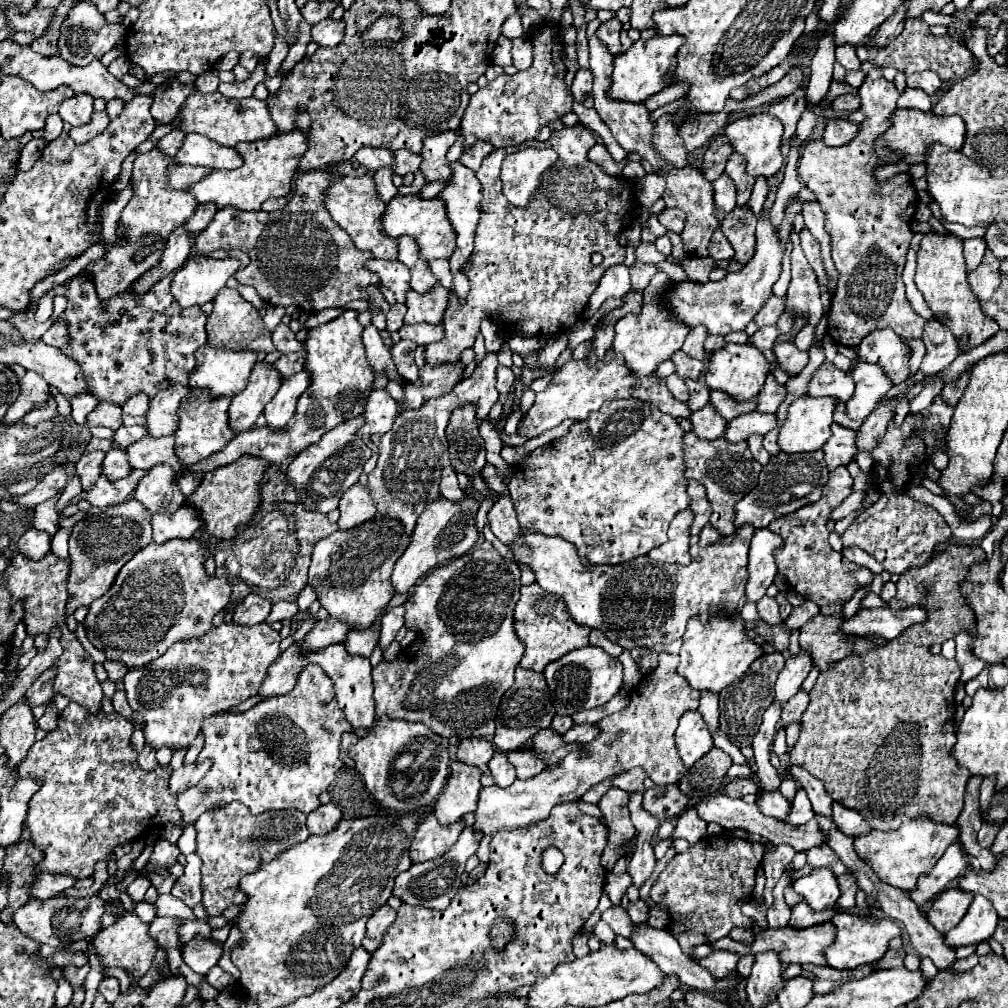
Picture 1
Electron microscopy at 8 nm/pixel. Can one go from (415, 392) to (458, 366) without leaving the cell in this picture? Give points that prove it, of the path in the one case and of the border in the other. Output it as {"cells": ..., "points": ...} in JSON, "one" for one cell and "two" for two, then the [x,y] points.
{"cells":"one","points":[[426,390]]}

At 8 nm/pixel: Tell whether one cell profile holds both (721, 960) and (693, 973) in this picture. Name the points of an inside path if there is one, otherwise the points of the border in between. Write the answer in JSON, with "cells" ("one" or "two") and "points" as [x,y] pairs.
{"cells":"two","points":[[699,960],[700,965],[704,966],[704,969],[707,969],[708,973],[717,980],[725,979],[726,977],[729,977],[731,974],[736,974]]}

